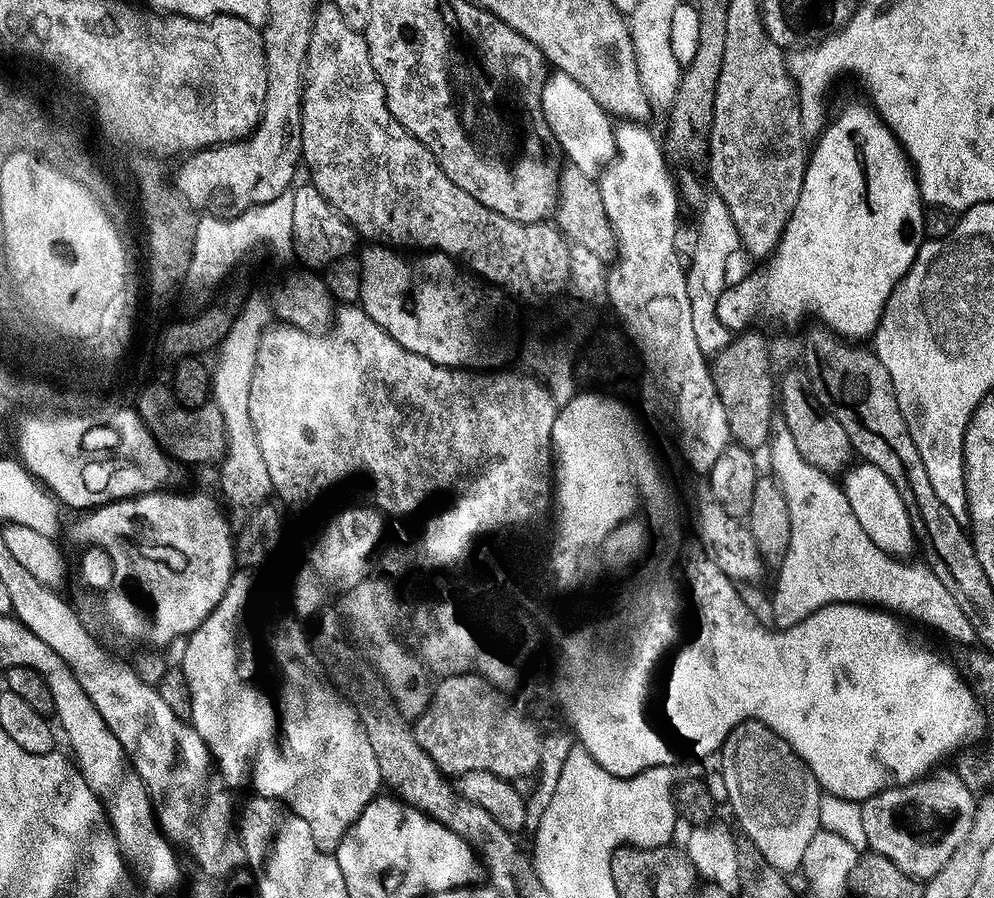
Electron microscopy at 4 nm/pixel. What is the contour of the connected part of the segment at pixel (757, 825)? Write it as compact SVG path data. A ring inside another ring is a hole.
M757 720L742 722L728 735L718 753L719 760L728 804L732 807L733 814L740 819L740 828L748 835L745 837L755 845L760 855L772 868L776 868L783 874L797 871L801 867L810 840L821 829L818 806L822 789L812 771L806 766L806 762L792 749L789 742L774 734L770 726Z

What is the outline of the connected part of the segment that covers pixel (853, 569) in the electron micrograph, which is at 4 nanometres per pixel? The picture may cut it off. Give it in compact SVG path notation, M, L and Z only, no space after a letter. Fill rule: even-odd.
M787 430L777 431L771 437L771 448L771 471L788 499L792 531L790 550L778 570L776 593L770 600L777 629L807 620L810 614L831 604L867 604L893 610L905 617L914 616L937 628L942 635L958 640L964 644L962 646L977 643L970 618L966 618L954 594L942 586L932 569L923 562L908 564L912 562L890 556L874 546L866 530L858 526L858 518L854 518L854 510L850 510L850 502L846 502L843 487L798 454L798 446L794 446L794 438L790 438Z

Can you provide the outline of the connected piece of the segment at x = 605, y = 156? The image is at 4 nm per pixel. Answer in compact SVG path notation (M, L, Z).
M556 70L548 76L541 90L538 108L542 120L548 123L549 130L556 135L561 150L568 155L567 163L571 167L596 174L616 159L618 153L613 117L604 111L604 107L590 94L590 90L574 82L574 78L570 78L565 72Z

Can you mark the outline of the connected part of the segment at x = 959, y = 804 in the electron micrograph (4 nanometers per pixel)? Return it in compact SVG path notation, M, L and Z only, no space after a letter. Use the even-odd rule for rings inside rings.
M954 770L939 772L918 779L913 784L902 784L899 788L886 788L860 804L862 827L866 830L868 848L890 858L890 862L894 862L898 870L902 870L913 880L921 882L938 873L938 870L950 861L950 856L968 839L977 804L977 797L968 789L966 782L962 782L957 772Z

